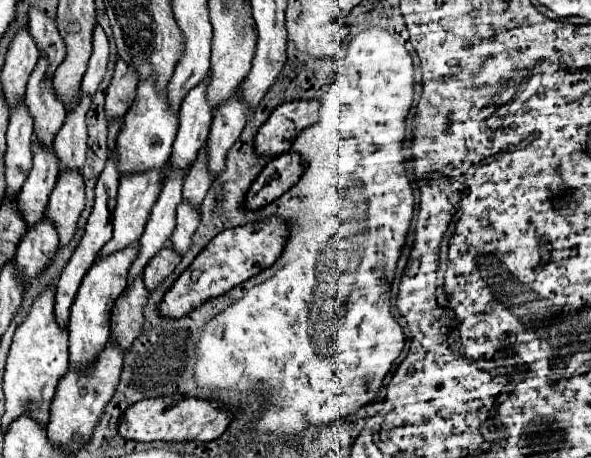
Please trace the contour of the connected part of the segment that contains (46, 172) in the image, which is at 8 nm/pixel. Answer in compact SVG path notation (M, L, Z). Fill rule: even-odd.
M32 142L32 170L18 194L18 204L22 210L22 216L28 224L34 224L42 218L48 196L54 190L56 178L58 178L58 156L52 148L44 146L42 142Z

